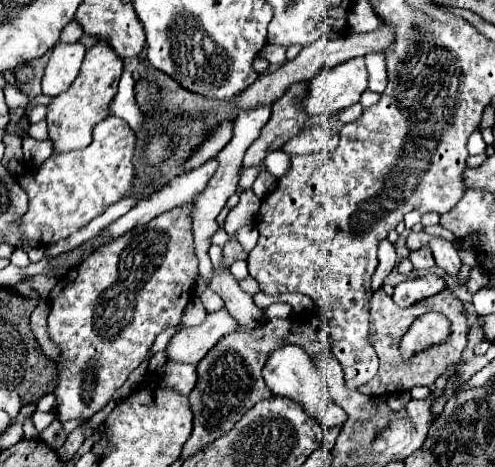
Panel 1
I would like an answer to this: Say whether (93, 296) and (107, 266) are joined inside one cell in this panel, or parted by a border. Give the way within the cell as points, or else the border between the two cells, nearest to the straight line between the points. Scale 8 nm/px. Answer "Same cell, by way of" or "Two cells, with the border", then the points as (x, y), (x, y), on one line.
Same cell, by way of (88, 286)

